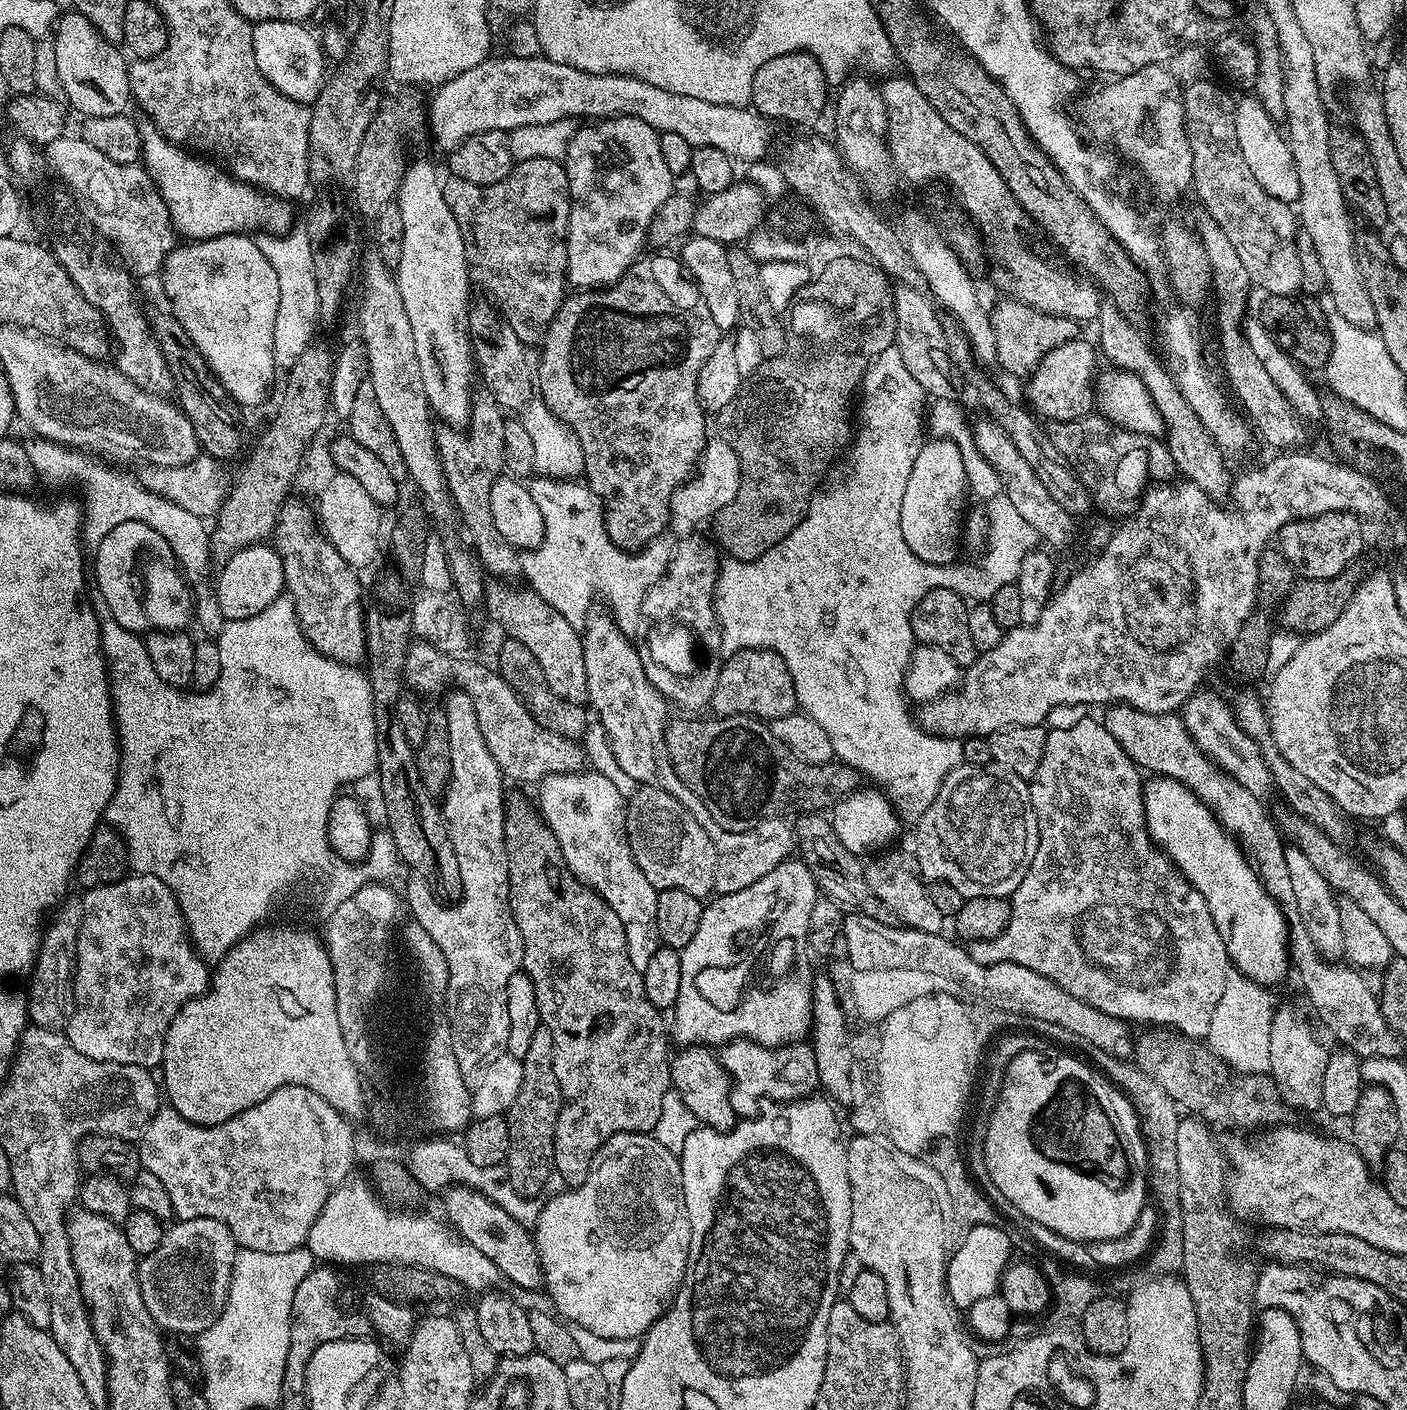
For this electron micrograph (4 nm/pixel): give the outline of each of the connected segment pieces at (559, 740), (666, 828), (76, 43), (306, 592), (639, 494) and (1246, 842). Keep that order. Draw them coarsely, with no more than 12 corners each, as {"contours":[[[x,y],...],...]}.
{"contours":[[[413,643],[413,693],[468,694],[509,781],[585,767],[579,743],[537,722],[495,667]],[[664,788],[626,800],[634,862],[650,886],[711,897],[716,851]],[[81,12],[57,19],[63,99],[81,117],[122,116],[129,61]],[[300,500],[280,507],[274,547],[304,637],[359,665],[357,569]],[[641,255],[565,295],[538,396],[577,435],[609,538],[670,521],[709,439],[722,338]],[[1113,704],[1104,728],[1152,774],[1181,780],[1294,905],[1286,840],[1179,715]]]}

